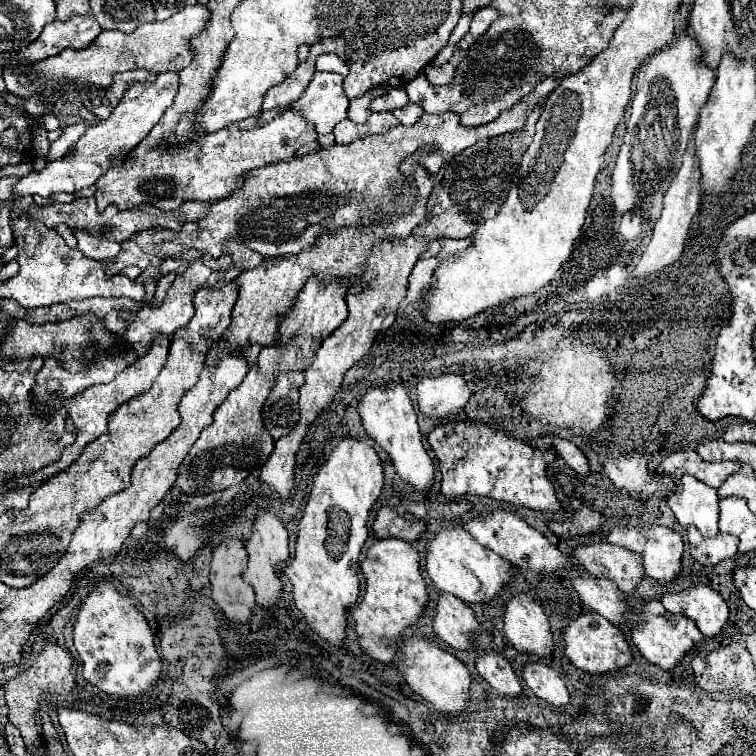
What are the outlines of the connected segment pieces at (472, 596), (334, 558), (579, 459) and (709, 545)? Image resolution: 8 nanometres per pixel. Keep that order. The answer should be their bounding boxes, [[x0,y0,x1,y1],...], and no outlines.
[[426,524,512,604],[284,438,384,646],[552,436,588,474],[686,526,738,566]]

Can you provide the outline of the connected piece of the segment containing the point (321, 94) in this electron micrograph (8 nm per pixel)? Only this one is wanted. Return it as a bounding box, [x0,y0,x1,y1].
[290,72,350,134]

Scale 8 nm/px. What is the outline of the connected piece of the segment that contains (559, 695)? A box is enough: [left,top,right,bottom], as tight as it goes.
[522,662,570,706]

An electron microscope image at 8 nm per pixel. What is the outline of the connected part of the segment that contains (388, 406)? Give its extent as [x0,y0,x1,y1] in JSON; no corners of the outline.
[358,382,434,492]

